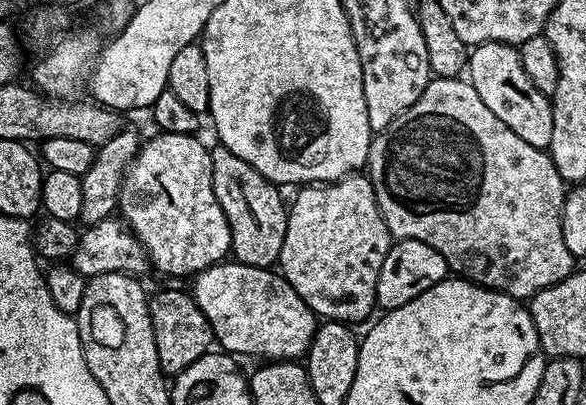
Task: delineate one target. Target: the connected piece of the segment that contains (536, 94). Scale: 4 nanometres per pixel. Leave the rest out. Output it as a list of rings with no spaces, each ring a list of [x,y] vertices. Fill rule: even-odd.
[[[480,43],[469,52],[468,55],[468,82],[480,93],[480,101],[516,133],[516,137],[521,137],[523,141],[528,141],[528,145],[549,148],[552,141],[552,99],[551,96],[540,93],[536,85],[532,85],[532,80],[528,73],[524,73],[524,65],[520,65],[520,53],[518,47],[512,43]]]

